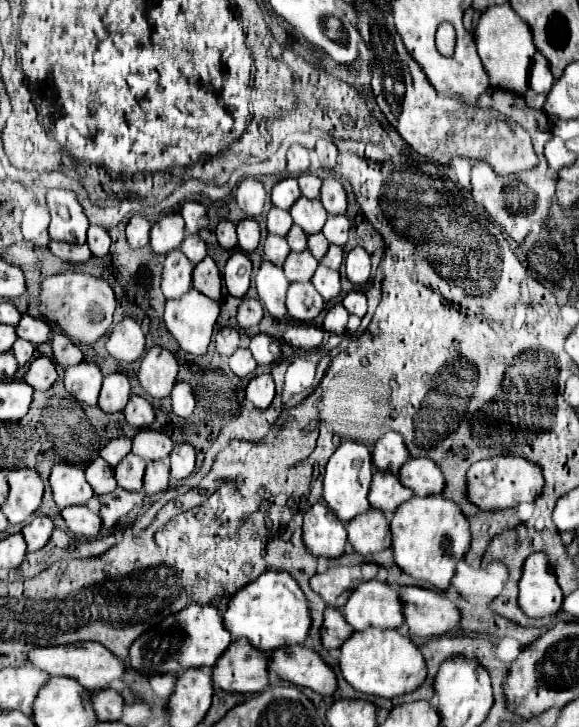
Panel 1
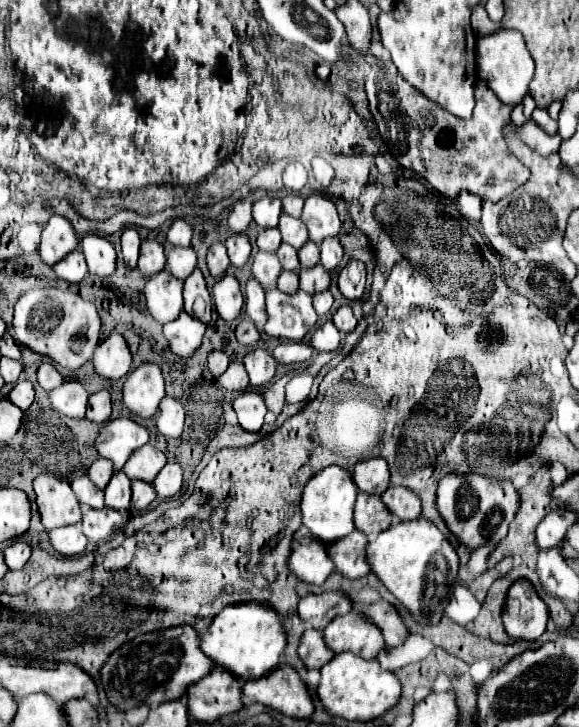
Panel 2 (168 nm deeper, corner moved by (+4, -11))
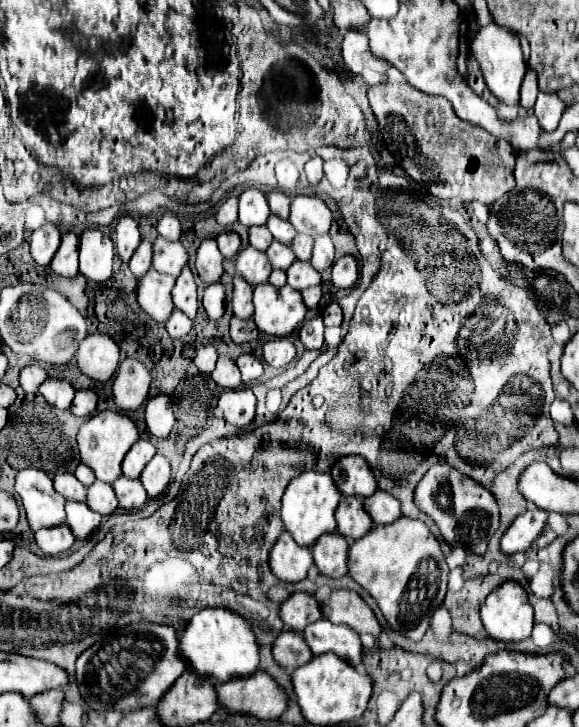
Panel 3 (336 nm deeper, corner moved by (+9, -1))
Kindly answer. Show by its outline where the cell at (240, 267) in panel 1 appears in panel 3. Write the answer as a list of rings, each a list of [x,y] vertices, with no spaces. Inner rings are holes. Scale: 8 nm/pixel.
[[[221,283],[207,285],[201,303],[209,319],[221,319],[225,313],[225,287]]]

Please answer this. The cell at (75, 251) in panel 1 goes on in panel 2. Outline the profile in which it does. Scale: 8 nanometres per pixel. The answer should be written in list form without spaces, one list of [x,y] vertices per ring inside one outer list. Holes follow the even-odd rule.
[[[76,249],[74,253],[66,255],[66,259],[58,261],[58,263],[54,265],[54,271],[56,271],[56,275],[58,275],[60,279],[64,279],[64,281],[68,281],[68,283],[78,283],[78,281],[82,281],[82,279],[86,277],[86,273],[88,273],[88,267],[86,267],[86,261],[84,261],[82,251]]]

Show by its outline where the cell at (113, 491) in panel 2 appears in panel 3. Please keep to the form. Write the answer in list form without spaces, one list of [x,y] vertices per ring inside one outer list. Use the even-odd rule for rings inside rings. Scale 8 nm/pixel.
[[[95,481],[87,489],[87,505],[101,515],[111,515],[117,511],[117,497],[113,495],[113,487],[109,483]]]

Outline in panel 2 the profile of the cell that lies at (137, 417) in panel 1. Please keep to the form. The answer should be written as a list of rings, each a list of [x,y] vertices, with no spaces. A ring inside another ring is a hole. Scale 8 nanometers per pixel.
[[[130,417],[108,421],[94,441],[100,457],[106,457],[114,463],[114,471],[122,469],[126,459],[144,443],[148,443],[146,427]]]

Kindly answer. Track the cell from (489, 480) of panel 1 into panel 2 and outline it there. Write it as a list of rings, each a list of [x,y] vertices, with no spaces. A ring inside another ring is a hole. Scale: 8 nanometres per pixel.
[[[450,473],[438,485],[436,505],[450,531],[468,547],[476,549],[486,543],[498,545],[518,511],[518,489],[508,479],[494,479],[478,473]]]

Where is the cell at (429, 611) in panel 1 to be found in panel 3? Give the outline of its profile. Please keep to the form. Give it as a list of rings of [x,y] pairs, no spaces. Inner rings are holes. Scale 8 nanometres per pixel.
[[[347,589],[331,591],[329,597],[319,603],[323,617],[329,617],[329,621],[333,621],[335,625],[345,623],[351,629],[357,629],[359,635],[369,633],[377,637],[381,633],[381,625],[377,623],[373,611],[355,591],[347,591]]]

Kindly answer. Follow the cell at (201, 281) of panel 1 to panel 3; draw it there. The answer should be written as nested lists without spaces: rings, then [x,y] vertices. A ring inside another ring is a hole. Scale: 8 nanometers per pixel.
[[[185,265],[181,275],[177,277],[175,289],[173,289],[173,303],[177,309],[181,309],[189,319],[195,319],[197,315],[197,285],[191,269]]]

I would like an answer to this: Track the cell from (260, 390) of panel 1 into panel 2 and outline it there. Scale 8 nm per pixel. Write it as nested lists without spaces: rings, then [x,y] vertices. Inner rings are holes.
[[[244,391],[234,399],[234,411],[238,415],[238,423],[246,431],[260,431],[266,417],[264,397],[256,391]]]

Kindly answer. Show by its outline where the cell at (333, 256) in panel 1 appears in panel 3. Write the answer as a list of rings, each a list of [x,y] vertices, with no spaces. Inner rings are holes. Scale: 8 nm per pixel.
[[[295,261],[285,273],[287,273],[287,285],[291,285],[297,291],[321,283],[321,275],[313,269],[313,265],[309,265],[309,261]]]

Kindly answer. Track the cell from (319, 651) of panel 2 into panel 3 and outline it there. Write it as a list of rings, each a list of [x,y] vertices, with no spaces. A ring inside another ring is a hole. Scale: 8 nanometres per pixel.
[[[281,631],[279,637],[273,641],[273,659],[293,671],[313,659],[313,653],[309,651],[305,639],[293,631]]]

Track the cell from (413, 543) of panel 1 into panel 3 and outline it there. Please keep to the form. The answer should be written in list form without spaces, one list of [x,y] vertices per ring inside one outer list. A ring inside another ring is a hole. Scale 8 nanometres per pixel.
[[[397,519],[391,525],[373,527],[349,547],[349,575],[377,601],[387,625],[411,641],[419,641],[429,629],[431,615],[447,593],[449,567],[439,541],[425,523]],[[409,585],[409,593],[407,591]]]

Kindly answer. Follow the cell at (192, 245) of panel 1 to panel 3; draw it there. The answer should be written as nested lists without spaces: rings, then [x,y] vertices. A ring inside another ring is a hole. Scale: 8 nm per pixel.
[[[157,237],[153,241],[153,263],[151,263],[151,267],[157,269],[159,273],[179,277],[187,259],[189,259],[189,255],[179,241],[167,241],[163,237]]]

